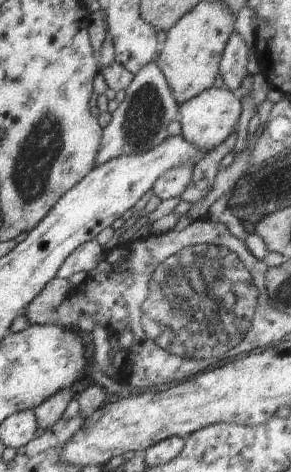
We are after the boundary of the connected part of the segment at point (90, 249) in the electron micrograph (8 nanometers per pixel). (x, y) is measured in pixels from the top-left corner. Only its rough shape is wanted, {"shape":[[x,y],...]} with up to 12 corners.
{"shape":[[95,239],[68,255],[56,277],[68,280],[80,271],[94,277],[107,256]]}

